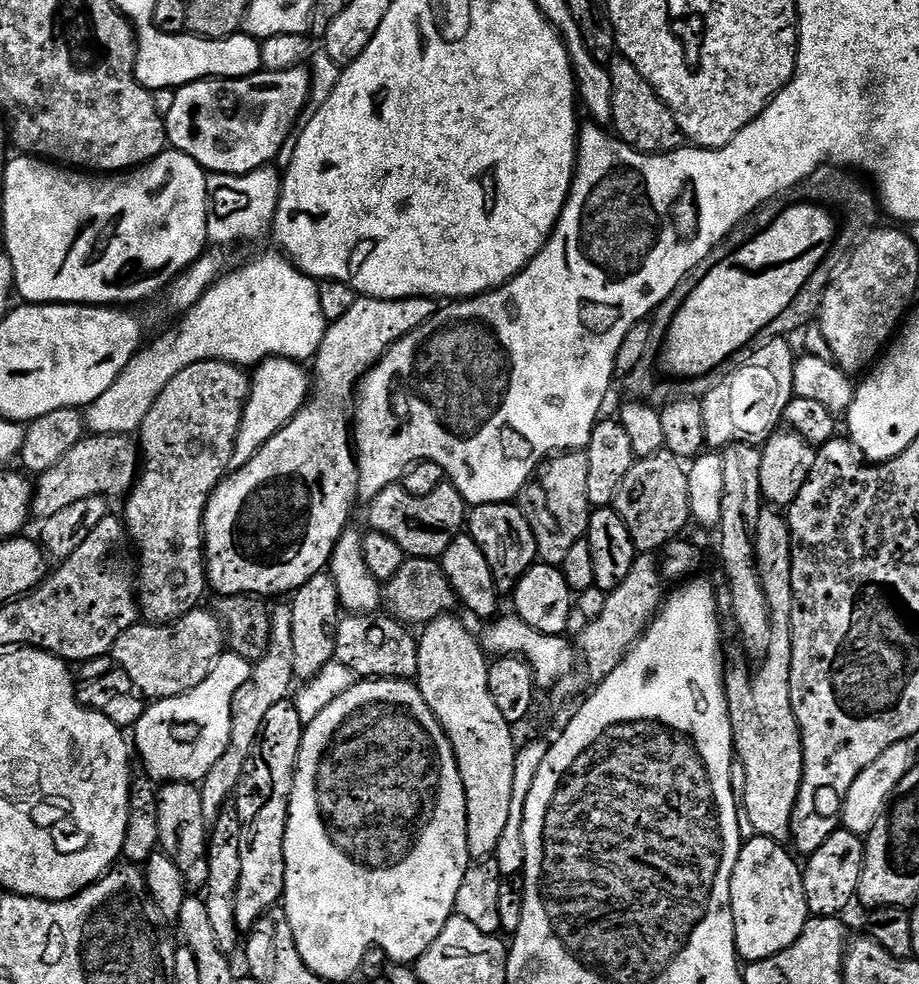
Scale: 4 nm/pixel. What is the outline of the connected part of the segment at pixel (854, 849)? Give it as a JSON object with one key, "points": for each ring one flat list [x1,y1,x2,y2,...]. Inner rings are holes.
{"points":[[837,828,816,852,807,857,803,867,803,888,809,913,816,918,841,915,857,895,862,881,865,843,854,833]]}

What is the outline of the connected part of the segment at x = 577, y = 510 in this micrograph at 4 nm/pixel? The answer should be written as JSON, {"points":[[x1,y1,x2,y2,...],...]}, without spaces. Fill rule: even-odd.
{"points":[[583,451,562,452,549,456,543,462,537,463,536,471,528,478,528,483,520,491,518,503,526,522,530,522,536,543,536,555,545,564,563,565,563,560,576,548,576,543,585,539,588,531,588,513,590,505,586,494,586,474,588,473,588,458]]}

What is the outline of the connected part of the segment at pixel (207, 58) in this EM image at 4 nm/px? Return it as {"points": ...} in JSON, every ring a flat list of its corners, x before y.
{"points":[[151,21,136,29,136,80,151,92,175,90,207,79,240,79,252,75,254,65,254,40,245,32,226,39,203,39,189,32,170,35,160,31]]}

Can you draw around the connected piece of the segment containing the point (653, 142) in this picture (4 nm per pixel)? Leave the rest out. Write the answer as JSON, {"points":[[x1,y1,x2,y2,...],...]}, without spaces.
{"points":[[616,58,607,65,608,84,607,91,612,94,612,119,611,127,615,135,623,144,628,144,634,150,645,154,659,154,661,152,673,152,685,143,686,137,680,131,678,122,671,110,656,96,656,91,634,70,629,60]]}

